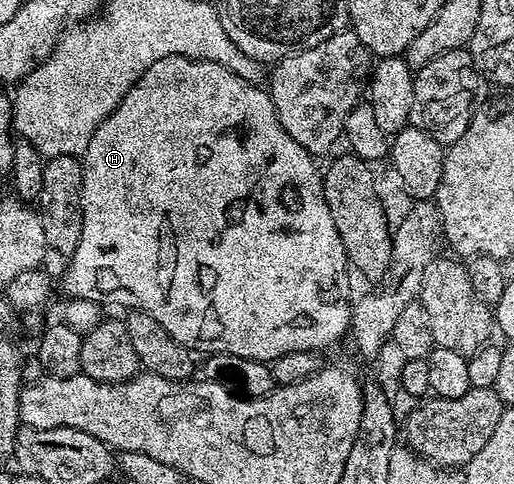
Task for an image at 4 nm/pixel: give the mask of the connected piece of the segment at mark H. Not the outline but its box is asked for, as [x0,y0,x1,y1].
[63,56,353,362]

